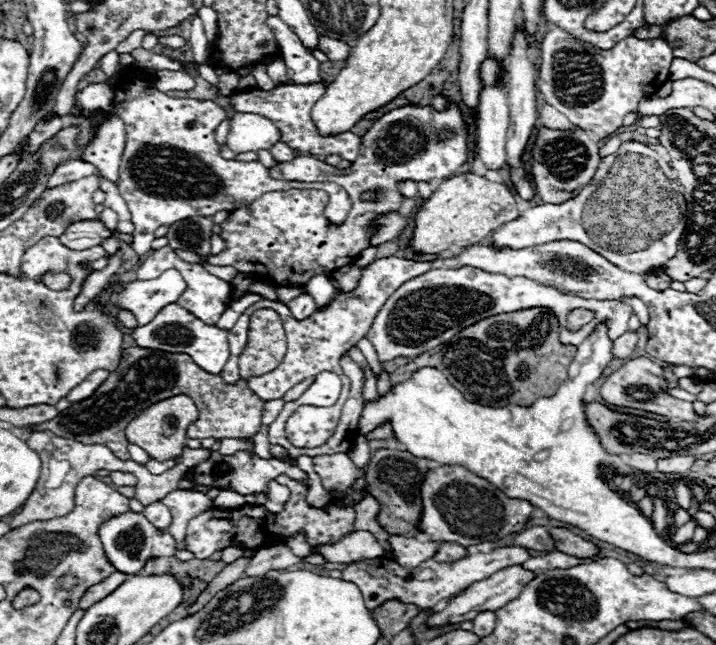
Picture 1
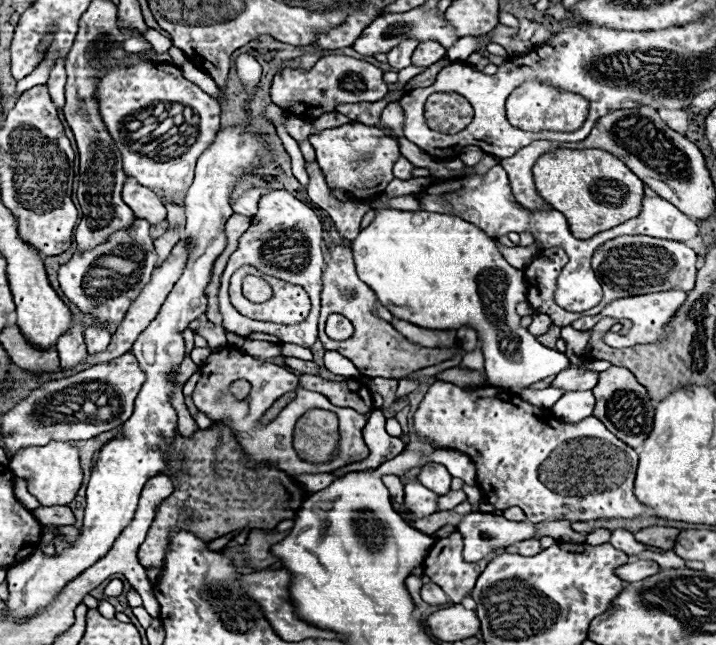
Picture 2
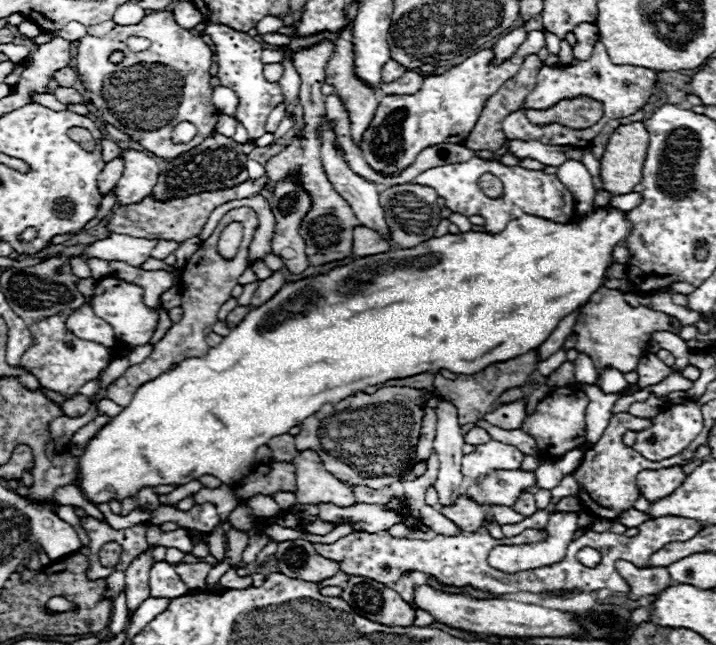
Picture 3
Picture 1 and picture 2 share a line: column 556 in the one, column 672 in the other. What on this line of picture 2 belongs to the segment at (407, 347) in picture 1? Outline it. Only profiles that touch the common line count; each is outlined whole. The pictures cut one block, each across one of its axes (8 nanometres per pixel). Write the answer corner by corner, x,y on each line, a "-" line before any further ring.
668,290
668,292
656,292
656,294
644,294
644,296
618,298
618,300
612,300
600,314
580,318
580,320
572,322
570,326
574,330
592,330
594,324
598,320
606,318
606,316
616,318
616,320
630,320
632,328
626,334
606,332
604,334
604,342
608,346
612,346
612,348
628,348
628,346
636,346
636,344
656,344
656,342
660,342
664,338
664,326
668,324
668,320
674,318
674,314
684,304
684,300
686,300
686,292
682,292
682,290

